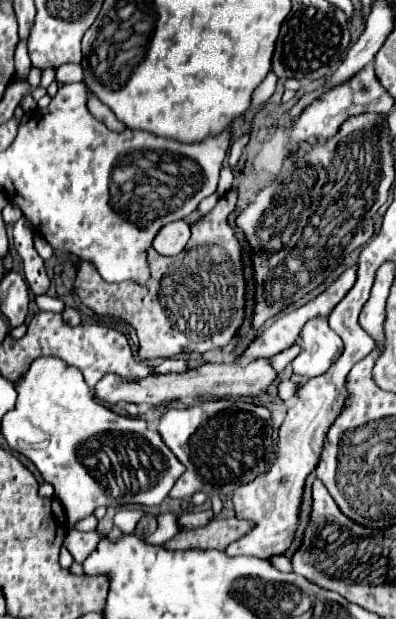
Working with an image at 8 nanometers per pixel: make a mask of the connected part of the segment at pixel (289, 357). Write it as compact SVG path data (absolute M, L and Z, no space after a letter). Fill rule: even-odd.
M294 344L294 346L290 346L288 350L284 350L284 352L280 352L280 354L276 354L270 362L274 364L274 368L278 368L278 372L282 372L296 356L298 356L298 352L300 352L300 346L298 344Z

